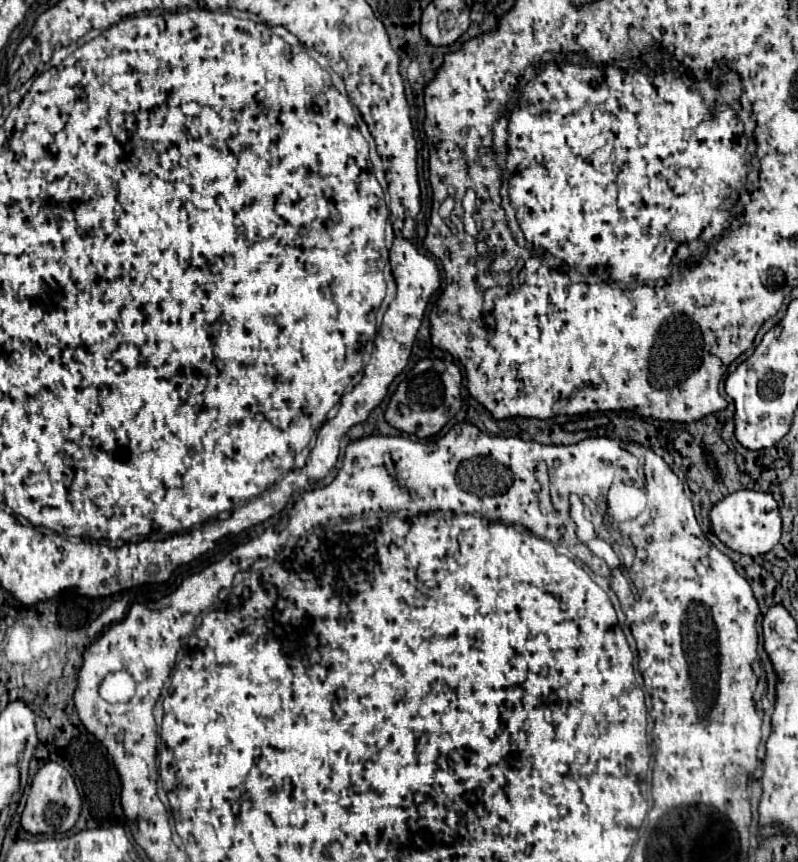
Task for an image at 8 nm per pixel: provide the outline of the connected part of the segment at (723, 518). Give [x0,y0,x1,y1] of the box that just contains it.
[710,489,780,555]

